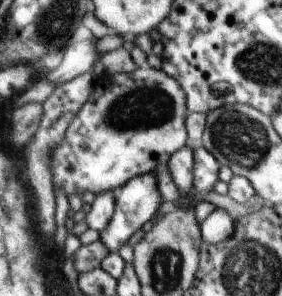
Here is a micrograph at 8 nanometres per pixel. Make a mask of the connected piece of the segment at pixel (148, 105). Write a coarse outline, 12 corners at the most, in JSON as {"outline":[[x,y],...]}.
{"outline":[[97,78],[54,152],[67,195],[116,193],[185,146],[187,95]]}

